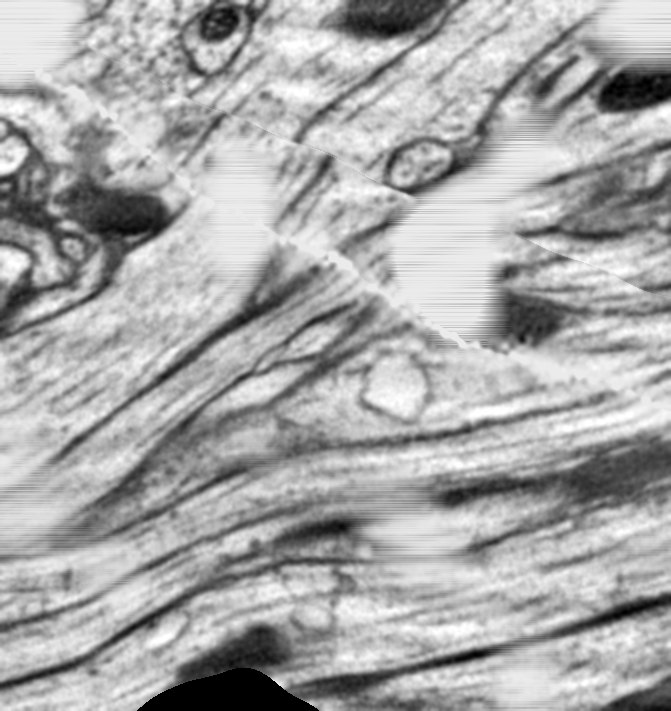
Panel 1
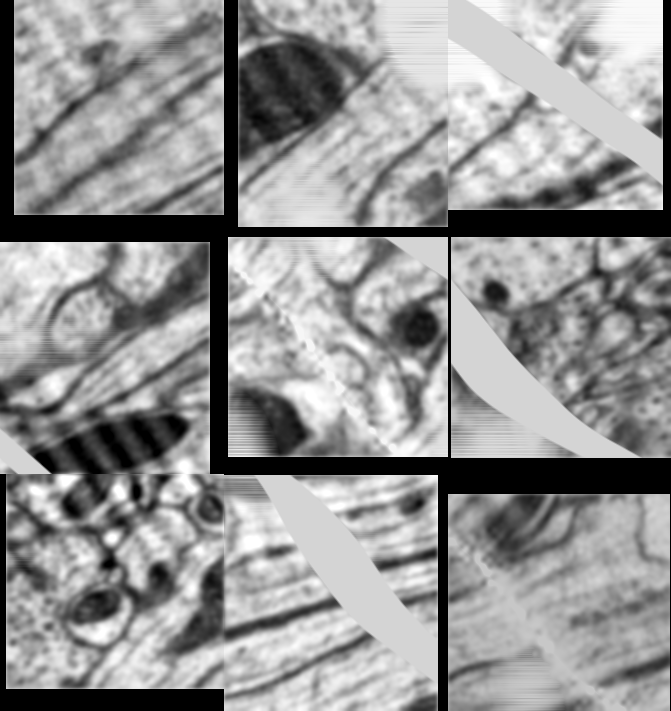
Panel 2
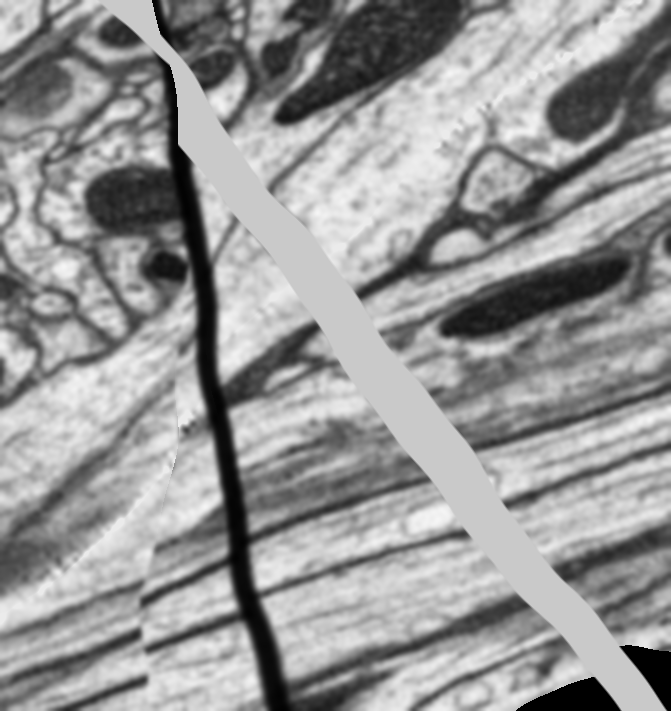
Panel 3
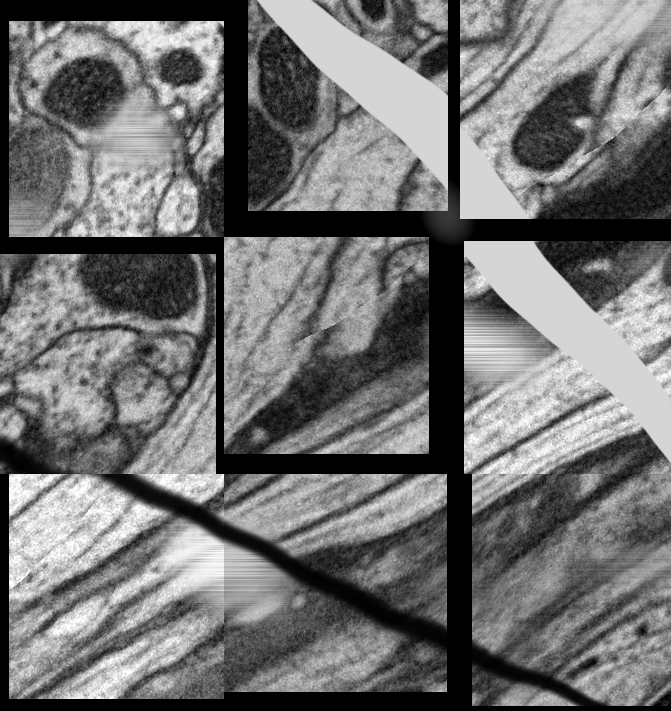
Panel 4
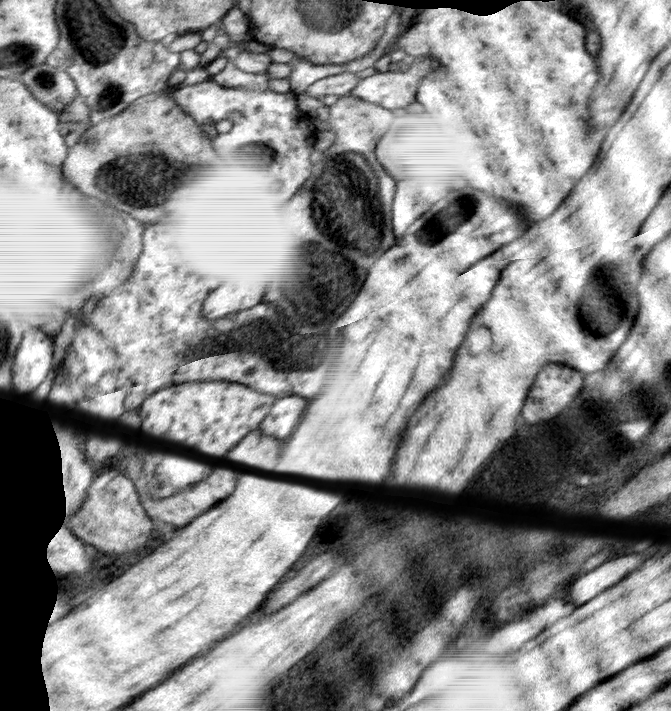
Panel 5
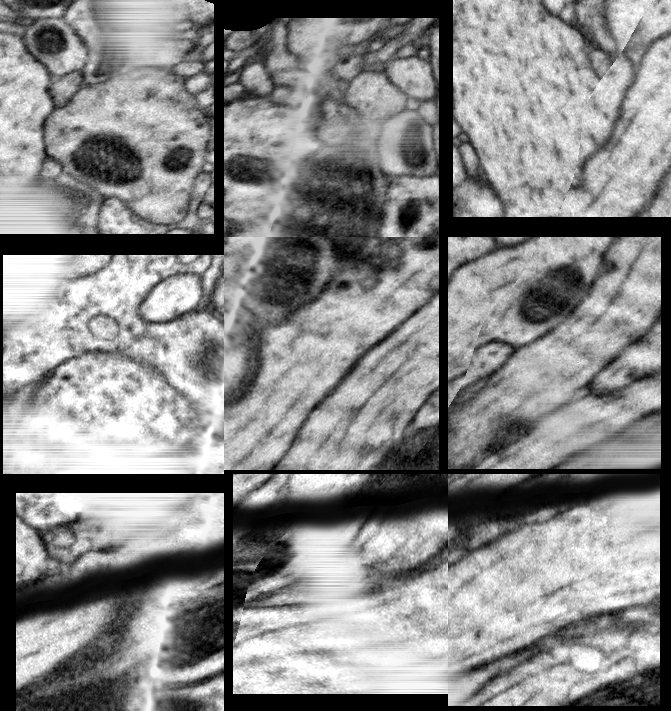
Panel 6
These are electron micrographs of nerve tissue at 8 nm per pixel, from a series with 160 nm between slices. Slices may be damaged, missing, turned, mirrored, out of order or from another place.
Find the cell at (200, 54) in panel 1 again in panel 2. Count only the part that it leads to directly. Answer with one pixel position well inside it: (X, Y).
(100, 617)

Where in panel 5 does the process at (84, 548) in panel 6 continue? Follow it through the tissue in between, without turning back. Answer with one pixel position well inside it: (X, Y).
(179, 512)

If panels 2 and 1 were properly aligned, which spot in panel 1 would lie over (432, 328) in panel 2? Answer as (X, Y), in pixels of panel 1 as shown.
(172, 210)

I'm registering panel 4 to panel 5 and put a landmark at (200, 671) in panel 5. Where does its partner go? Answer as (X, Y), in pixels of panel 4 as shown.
(143, 552)

